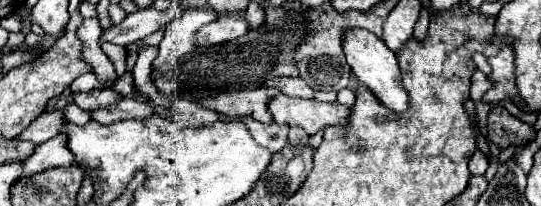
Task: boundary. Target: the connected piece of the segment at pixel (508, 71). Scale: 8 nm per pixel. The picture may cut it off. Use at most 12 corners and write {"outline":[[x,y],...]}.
{"outline":[[490,39],[498,55],[492,67],[486,101],[504,101],[518,95],[514,39]]}

